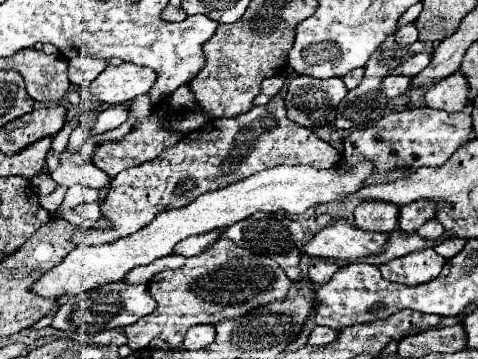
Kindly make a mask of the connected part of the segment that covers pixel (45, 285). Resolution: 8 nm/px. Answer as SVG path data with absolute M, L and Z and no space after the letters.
M367 161L359 163L351 173L347 173L343 169L319 171L315 167L303 167L303 165L271 167L271 171L261 171L259 175L251 175L249 179L233 183L231 187L223 187L219 191L209 191L207 195L201 195L199 199L191 201L185 207L163 211L147 227L139 229L133 235L117 239L115 243L97 245L97 247L75 247L75 251L71 251L57 267L53 267L33 285L33 291L41 297L63 297L69 293L79 295L79 293L95 289L103 283L119 281L133 267L147 265L159 257L171 255L173 247L191 235L201 235L201 233L209 233L209 231L215 231L221 227L231 227L237 221L247 219L249 215L253 215L257 211L305 213L313 205L327 203L333 199L343 199L363 187L363 179L371 173L371 169L373 169L373 165Z

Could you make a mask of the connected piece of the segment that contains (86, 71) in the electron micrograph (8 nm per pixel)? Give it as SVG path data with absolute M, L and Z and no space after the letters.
M79 55L69 61L69 81L77 87L89 87L107 65L109 65L107 59Z

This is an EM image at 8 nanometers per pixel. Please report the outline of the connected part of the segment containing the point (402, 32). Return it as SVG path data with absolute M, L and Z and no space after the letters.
M411 23L411 25L405 25L405 27L401 27L397 33L395 33L395 41L399 43L399 45L409 45L409 43L415 43L417 41L417 29L415 29L415 25Z

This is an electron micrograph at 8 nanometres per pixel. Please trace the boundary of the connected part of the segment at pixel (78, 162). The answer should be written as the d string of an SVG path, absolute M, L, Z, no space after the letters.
M69 151L61 155L61 163L51 173L51 177L55 179L57 185L65 185L65 187L73 187L81 183L93 189L103 189L105 185L111 183L111 177L105 171L97 169L91 161L85 161L79 153L69 153Z

